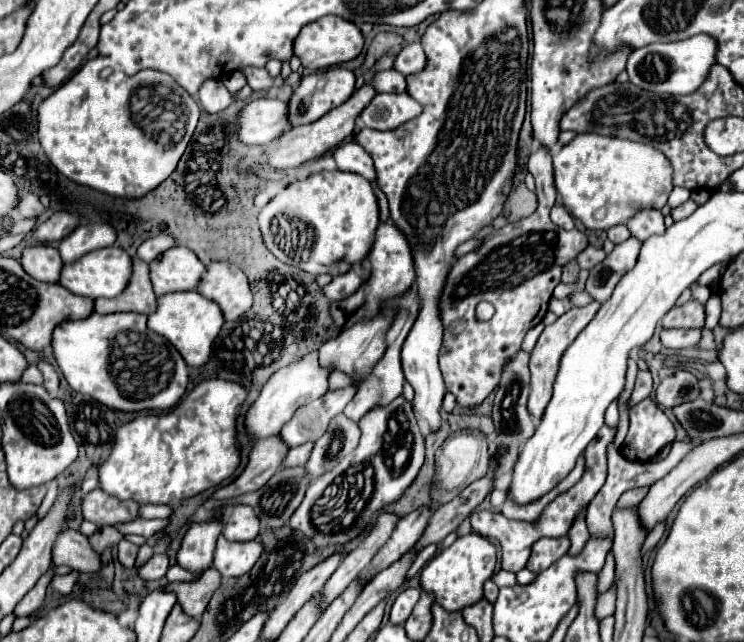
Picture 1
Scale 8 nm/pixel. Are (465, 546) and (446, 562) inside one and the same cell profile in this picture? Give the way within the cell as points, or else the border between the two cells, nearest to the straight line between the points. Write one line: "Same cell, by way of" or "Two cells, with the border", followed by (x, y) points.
Same cell, by way of (452, 549)

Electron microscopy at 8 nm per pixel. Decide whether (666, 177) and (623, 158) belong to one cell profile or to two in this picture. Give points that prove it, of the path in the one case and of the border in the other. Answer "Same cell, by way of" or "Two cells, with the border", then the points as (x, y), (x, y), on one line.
Same cell, by way of (645, 172)

